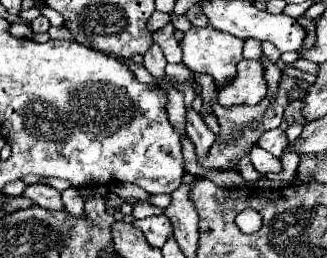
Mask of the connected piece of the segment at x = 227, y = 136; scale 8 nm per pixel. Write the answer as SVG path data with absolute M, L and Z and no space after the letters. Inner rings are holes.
M194 73L195 80L202 87L202 100L204 104L210 102L210 108L214 110L218 122L220 122L220 138L214 142L214 146L210 148L210 162L200 162L200 166L206 166L206 168L216 168L216 170L232 170L236 160L242 160L244 152L258 142L258 138L266 132L266 130L272 130L272 128L278 128L282 124L282 114L284 114L284 108L290 104L290 98L286 96L286 92L292 88L292 86L302 86L302 88L308 88L310 84L306 84L304 80L298 80L298 78L288 78L286 74L282 74L282 86L280 86L280 92L276 94L274 100L270 98L264 98L262 104L258 106L234 106L234 110L226 110L222 106L218 106L216 100L216 91L211 76L206 74Z

